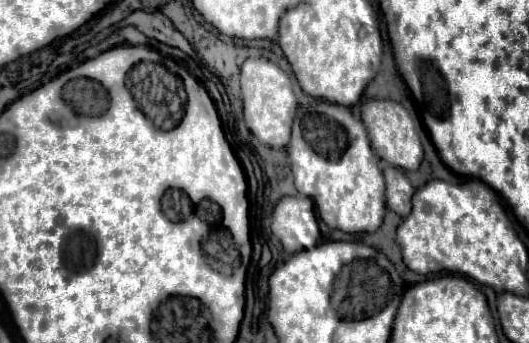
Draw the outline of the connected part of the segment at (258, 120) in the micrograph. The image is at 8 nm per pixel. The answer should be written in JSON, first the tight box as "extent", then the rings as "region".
{"extent":[240,59,296,149],"region":[[[246,59],[240,73],[240,87],[244,101],[244,119],[252,135],[272,149],[286,147],[296,113],[296,95],[292,91],[290,77],[268,59]]]}

